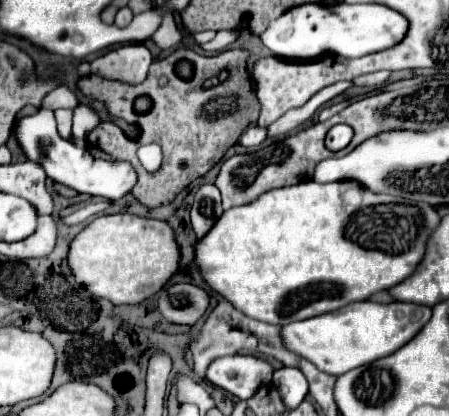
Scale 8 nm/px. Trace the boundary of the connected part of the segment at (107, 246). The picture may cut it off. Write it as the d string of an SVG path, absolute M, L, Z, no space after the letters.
M114 214L96 218L74 238L68 264L76 282L92 296L106 298L112 304L140 304L166 286L178 272L180 258L176 232L168 222L136 214Z

